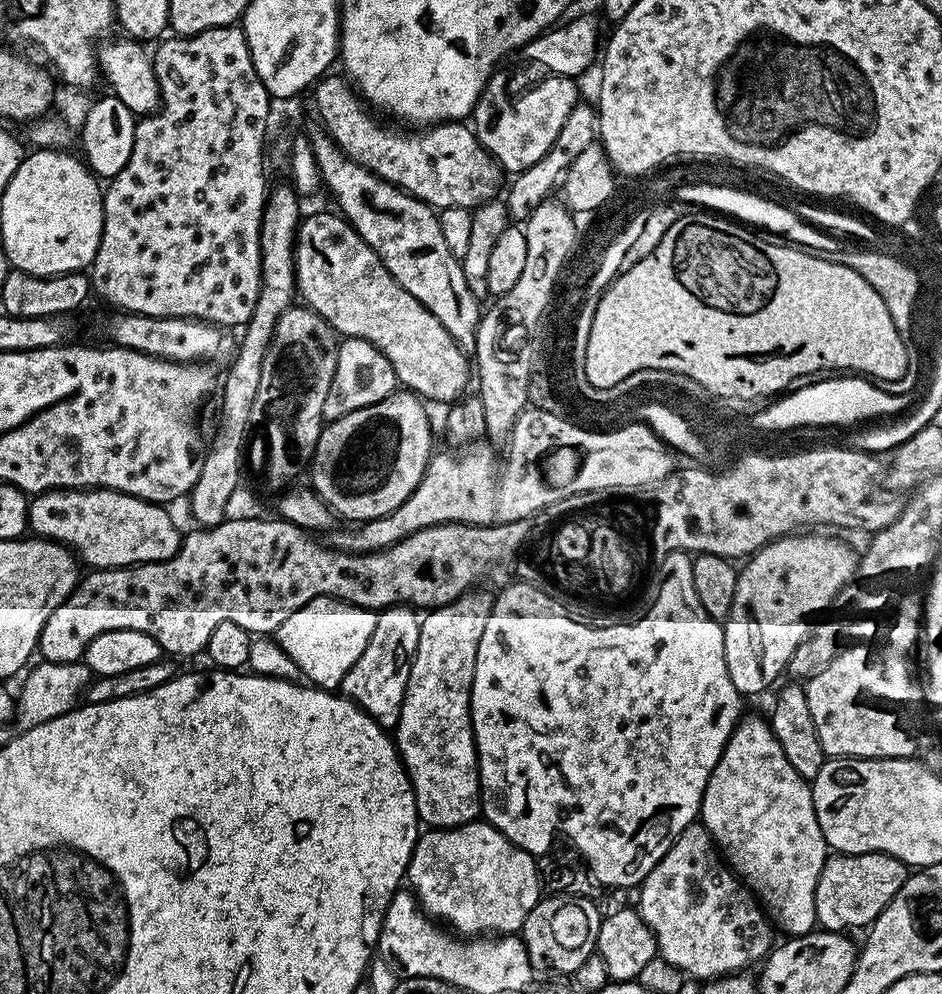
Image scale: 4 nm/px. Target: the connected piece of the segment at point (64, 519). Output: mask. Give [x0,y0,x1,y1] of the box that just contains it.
[28,488,182,569]

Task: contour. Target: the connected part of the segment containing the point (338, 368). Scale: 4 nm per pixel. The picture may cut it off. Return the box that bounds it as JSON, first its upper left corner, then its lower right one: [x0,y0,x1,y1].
[322,337,398,421]

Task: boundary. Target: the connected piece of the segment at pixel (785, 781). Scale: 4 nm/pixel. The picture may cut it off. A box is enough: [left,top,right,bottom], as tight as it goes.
[699,716,830,937]

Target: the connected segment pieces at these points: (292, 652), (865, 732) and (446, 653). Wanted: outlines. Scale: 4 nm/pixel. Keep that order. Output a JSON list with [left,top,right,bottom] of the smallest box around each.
[[274,596,377,691],[806,646,926,757],[394,590,493,828]]

